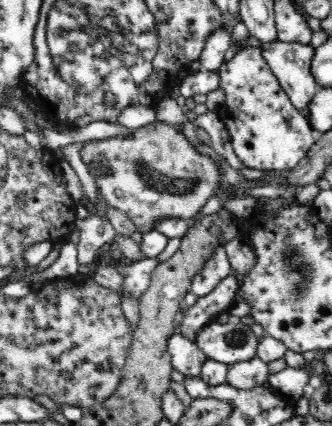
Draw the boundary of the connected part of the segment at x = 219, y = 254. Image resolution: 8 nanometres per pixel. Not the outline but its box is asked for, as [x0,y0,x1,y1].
[190,245,231,297]

